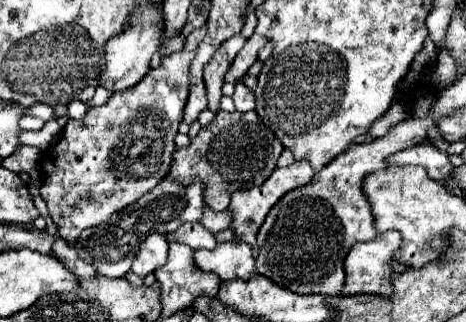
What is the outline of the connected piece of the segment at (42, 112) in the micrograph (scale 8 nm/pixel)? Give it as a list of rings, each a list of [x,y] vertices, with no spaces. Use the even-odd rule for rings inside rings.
[[[36,103],[30,108],[23,108],[22,115],[33,115],[47,122],[51,117],[53,117],[53,111],[50,105]]]

